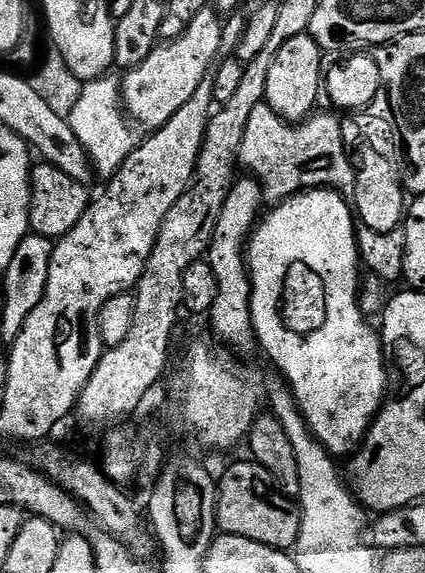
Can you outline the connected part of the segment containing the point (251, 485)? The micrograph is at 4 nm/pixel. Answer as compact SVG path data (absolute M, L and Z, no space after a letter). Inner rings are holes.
M253 459L238 460L217 481L218 505L216 518L217 531L227 536L252 538L252 542L260 542L269 548L290 550L298 543L301 511L291 497L280 491L274 479L264 470L264 466L255 464Z

